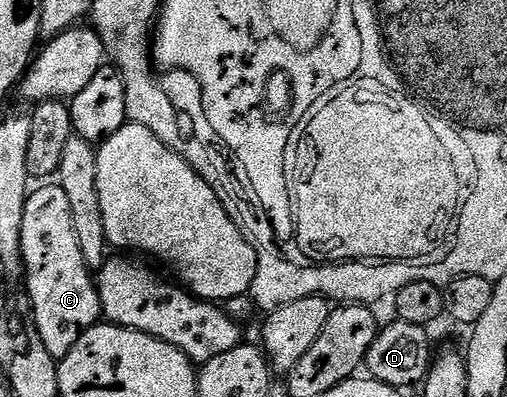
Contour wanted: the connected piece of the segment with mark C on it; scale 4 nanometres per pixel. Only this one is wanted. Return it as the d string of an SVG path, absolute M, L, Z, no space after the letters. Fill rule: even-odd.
M44 184L41 190L33 189L26 200L26 216L22 216L22 256L24 257L24 278L28 282L27 301L38 336L46 344L46 352L57 360L65 358L78 344L78 340L90 327L101 321L100 294L96 290L93 271L82 260L82 248L78 248L78 236L74 236L74 220L70 220L70 199L58 184Z

